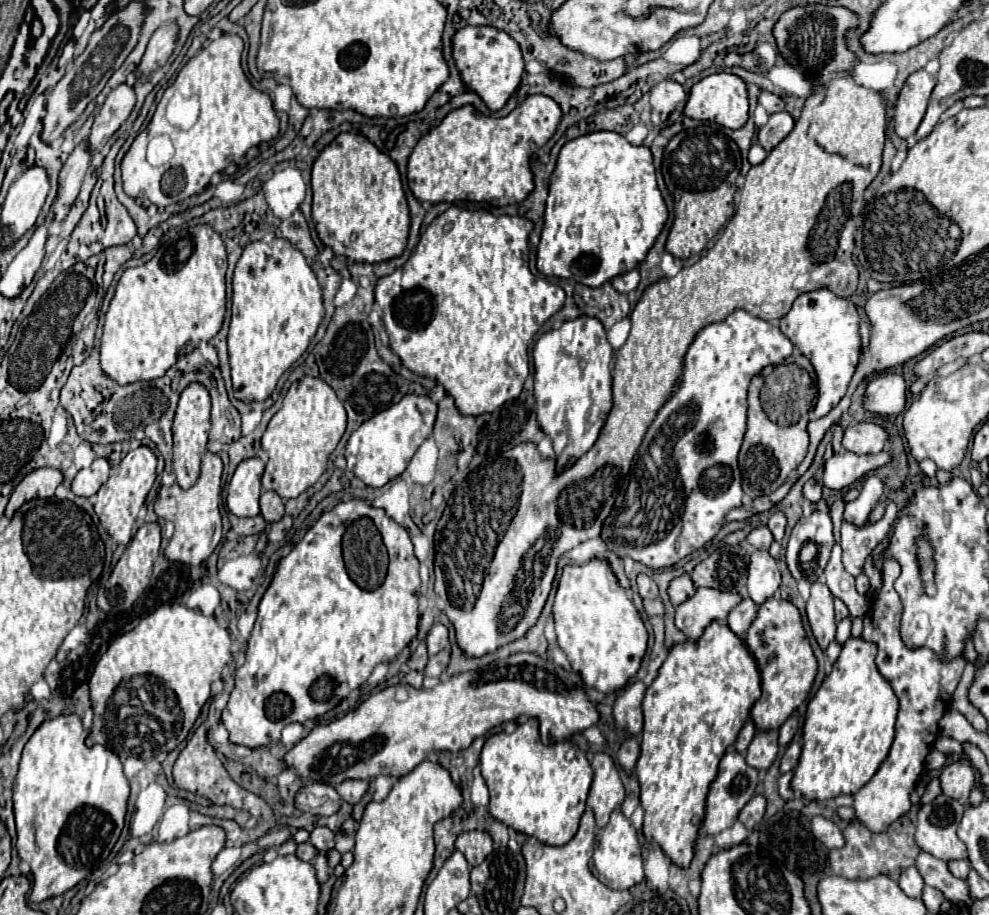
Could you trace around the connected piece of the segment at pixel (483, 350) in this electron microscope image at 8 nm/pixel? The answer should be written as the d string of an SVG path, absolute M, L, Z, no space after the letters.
M450 207L448 211L444 211L442 215L438 215L428 227L426 231L420 235L418 247L414 251L414 255L400 267L396 269L392 275L380 277L374 289L374 297L376 303L380 305L380 309L384 311L382 321L384 327L388 331L390 337L390 349L402 359L402 365L410 371L414 371L416 375L434 379L436 383L440 383L452 397L456 403L456 409L460 411L460 415L482 415L482 413L492 413L494 409L498 409L506 403L512 401L520 395L524 381L528 377L528 345L532 341L532 337L536 335L536 331L542 327L542 323L554 315L562 303L564 303L564 291L562 287L536 277L530 273L528 269L528 233L532 231L532 221L524 219L524 217L510 217L510 215L492 215L490 211L478 209L478 211L468 211L468 209L458 209L458 207Z

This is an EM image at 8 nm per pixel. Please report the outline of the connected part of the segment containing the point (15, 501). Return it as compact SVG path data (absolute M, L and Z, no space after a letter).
M44 467L44 469L36 469L32 473L28 473L18 483L14 493L10 495L10 501L6 505L4 515L10 519L22 503L26 503L30 499L36 499L36 497L42 497L42 499L52 497L60 483L62 483L62 473L58 469L52 469L52 467Z

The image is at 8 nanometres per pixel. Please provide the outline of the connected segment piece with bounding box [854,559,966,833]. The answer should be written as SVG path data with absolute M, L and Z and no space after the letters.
M892 559L884 561L882 567L884 585L882 591L874 597L870 609L864 615L864 631L862 639L874 641L878 645L876 665L886 681L890 681L896 697L900 699L898 723L896 723L896 739L890 747L888 757L876 771L876 775L854 795L854 815L862 821L872 833L882 833L894 823L898 817L906 815L912 809L910 793L916 787L916 781L924 769L924 759L930 753L936 737L938 737L938 721L948 709L948 703L942 695L944 683L958 683L966 659L958 657L954 661L942 661L936 653L926 647L908 649L900 639L900 615L902 601L894 589L894 581L900 575L898 563Z

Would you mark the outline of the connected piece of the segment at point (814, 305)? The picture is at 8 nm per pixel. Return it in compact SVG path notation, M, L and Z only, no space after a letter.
M826 289L802 293L796 297L792 309L780 319L780 331L812 363L818 377L818 401L814 415L824 417L846 393L846 387L858 365L862 341L858 333L856 307L852 301L842 299Z

